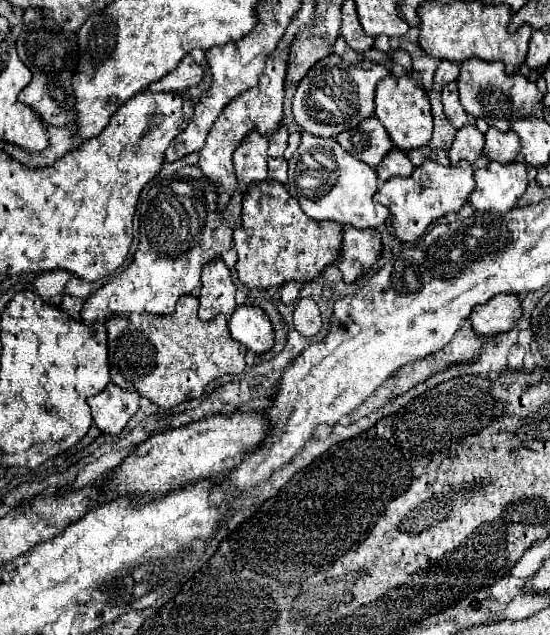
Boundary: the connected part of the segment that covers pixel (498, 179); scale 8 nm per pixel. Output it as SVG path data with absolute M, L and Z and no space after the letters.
M490 161L486 169L474 171L474 179L476 187L470 193L468 201L476 211L508 213L516 207L518 199L528 187L526 165L522 161L514 161L508 165Z

